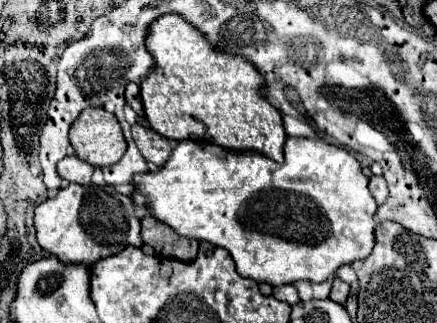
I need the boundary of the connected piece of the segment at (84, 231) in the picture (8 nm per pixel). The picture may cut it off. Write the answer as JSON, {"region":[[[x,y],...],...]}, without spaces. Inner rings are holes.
{"region":[[[67,185],[35,209],[37,241],[45,253],[59,257],[63,263],[89,263],[119,253],[127,245],[143,247],[139,235],[141,221],[135,215],[135,205],[127,195],[121,195],[111,185]]]}

